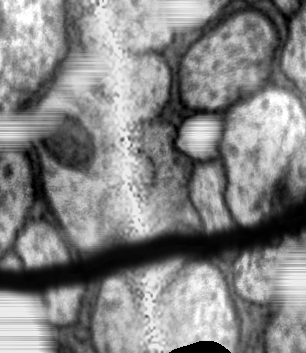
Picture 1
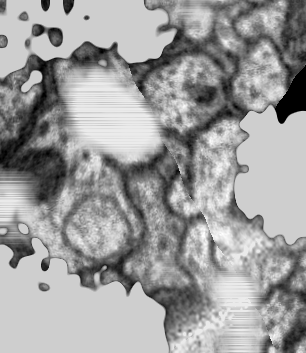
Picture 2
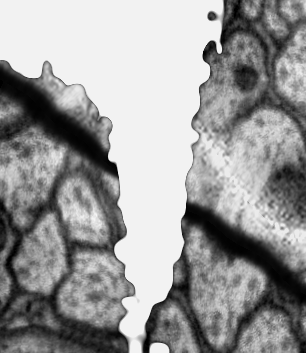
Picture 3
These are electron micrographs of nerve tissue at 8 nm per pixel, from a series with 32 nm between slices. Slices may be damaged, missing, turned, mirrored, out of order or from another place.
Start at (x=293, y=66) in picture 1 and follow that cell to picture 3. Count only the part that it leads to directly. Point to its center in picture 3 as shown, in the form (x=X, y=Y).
(x=301, y=71)

